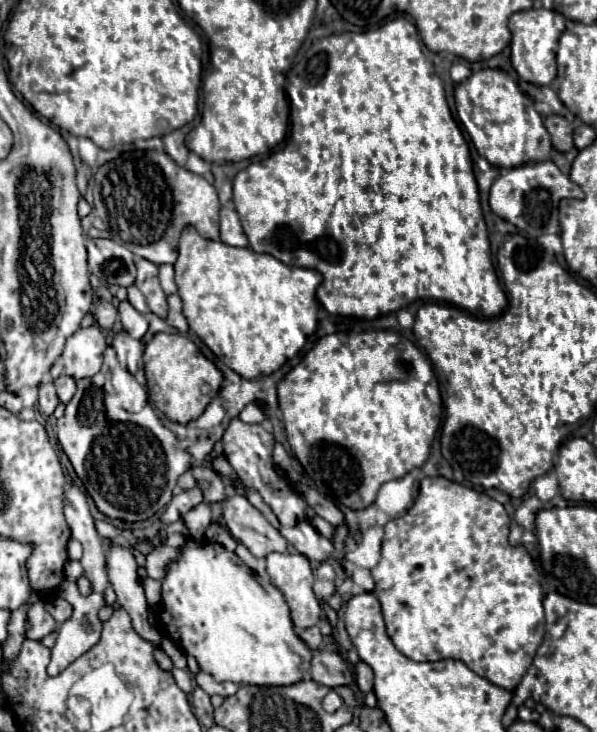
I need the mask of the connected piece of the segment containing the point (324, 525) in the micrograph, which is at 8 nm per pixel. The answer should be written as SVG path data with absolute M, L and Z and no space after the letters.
M315 516L315 518L311 520L311 524L317 528L317 532L319 532L319 534L323 534L323 536L325 536L325 538L329 538L329 540L333 540L333 536L335 536L335 528L333 528L329 522L325 522L323 518Z

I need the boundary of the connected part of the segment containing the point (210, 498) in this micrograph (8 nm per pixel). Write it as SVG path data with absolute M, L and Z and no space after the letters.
M195 464L191 468L191 474L195 476L197 486L203 490L205 502L223 502L227 498L225 484L215 470L211 470L209 466L203 466L203 464Z

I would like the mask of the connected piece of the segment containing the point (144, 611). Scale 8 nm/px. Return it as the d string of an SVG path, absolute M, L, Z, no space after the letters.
M119 544L109 546L107 576L109 576L111 588L117 594L117 602L121 604L121 608L129 612L129 616L133 618L135 630L143 638L149 638L153 644L161 644L161 632L155 632L147 622L149 608L147 608L147 600L145 600L145 592L143 592L143 584L139 580L137 568L139 564L129 548Z

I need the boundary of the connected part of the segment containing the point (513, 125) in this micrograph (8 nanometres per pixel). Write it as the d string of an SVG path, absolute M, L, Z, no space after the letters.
M481 68L481 70L473 72L467 80L463 80L455 88L455 102L461 126L469 134L477 152L483 158L487 158L491 166L509 168L509 166L521 166L521 162L539 162L541 158L549 158L549 152L553 146L551 146L549 132L543 126L543 118L533 108L532 100L519 90L517 82L505 70Z

